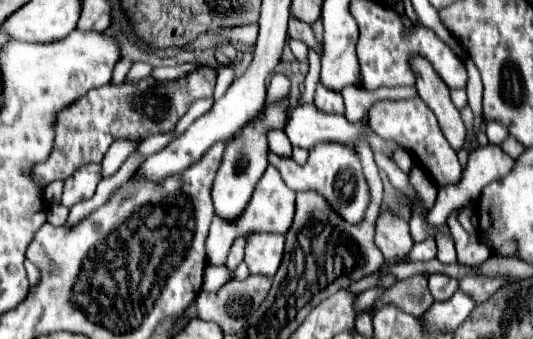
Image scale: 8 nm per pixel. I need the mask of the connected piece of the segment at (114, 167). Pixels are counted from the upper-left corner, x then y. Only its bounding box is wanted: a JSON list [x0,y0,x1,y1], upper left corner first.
[102,138,140,178]

